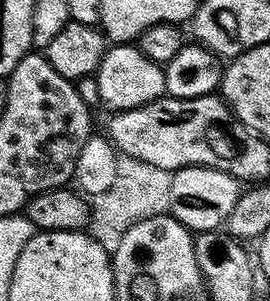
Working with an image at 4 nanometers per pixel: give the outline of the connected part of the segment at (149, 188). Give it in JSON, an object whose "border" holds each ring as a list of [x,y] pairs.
{"border":[[[120,155],[116,162],[115,182],[109,189],[94,196],[89,202],[88,235],[109,254],[117,250],[125,230],[145,218],[166,215],[169,211],[171,172],[150,166],[132,156]]]}

